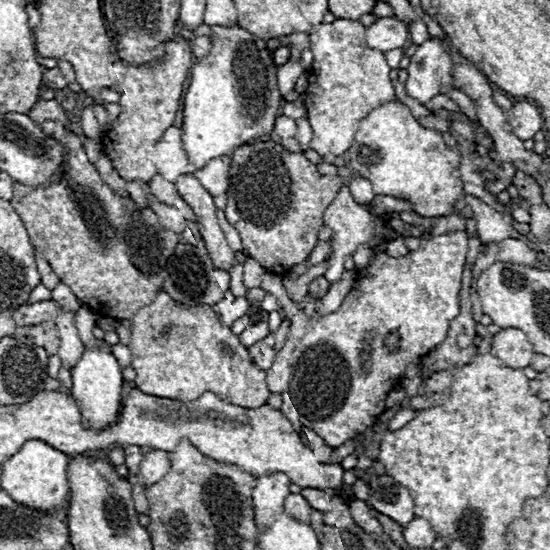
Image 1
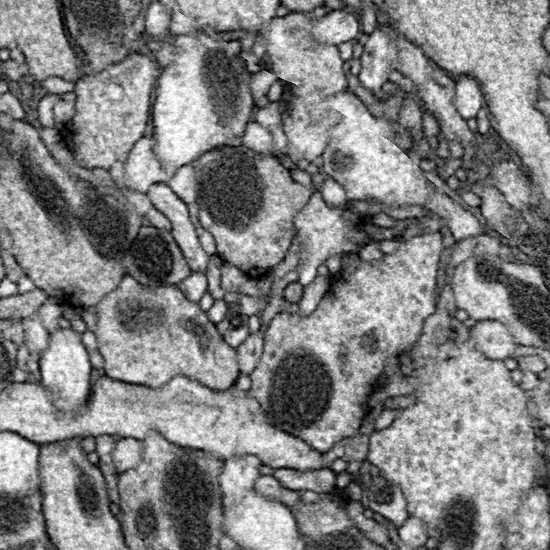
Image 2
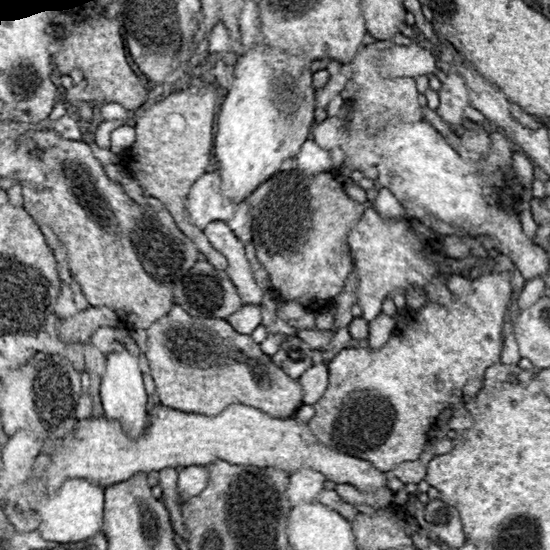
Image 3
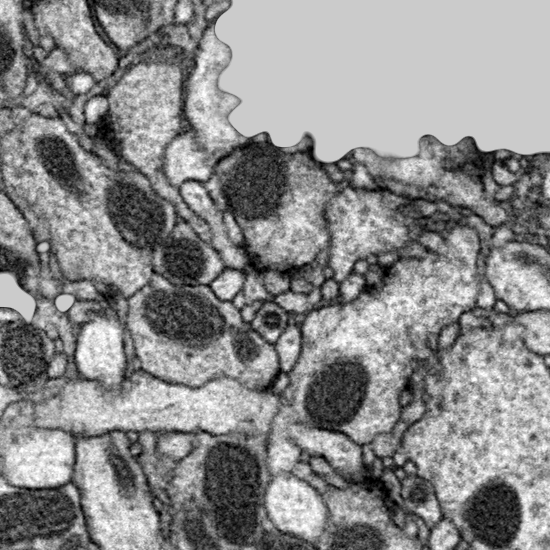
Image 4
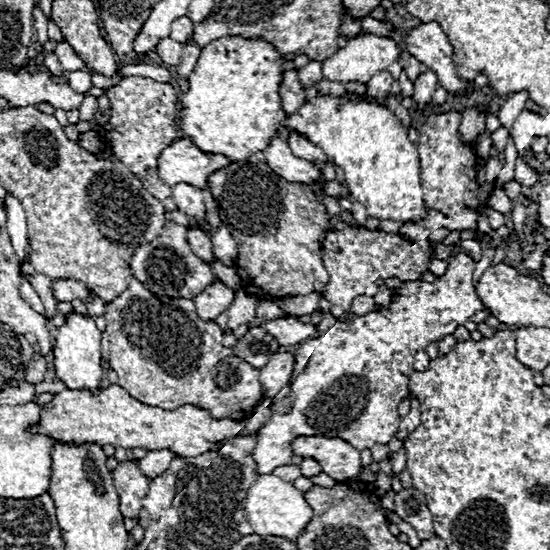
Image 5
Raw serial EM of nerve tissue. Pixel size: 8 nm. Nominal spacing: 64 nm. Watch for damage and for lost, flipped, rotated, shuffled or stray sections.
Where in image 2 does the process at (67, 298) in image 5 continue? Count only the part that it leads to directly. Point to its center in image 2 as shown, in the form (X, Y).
(14, 307)

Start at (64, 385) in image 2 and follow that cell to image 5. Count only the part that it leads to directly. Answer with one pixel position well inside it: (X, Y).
(78, 357)

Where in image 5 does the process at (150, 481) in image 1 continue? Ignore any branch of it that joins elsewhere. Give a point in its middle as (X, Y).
(155, 463)

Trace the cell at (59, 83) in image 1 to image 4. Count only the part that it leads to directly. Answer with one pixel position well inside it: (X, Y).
(57, 61)

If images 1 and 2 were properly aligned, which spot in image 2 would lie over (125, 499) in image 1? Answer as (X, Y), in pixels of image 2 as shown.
(97, 488)

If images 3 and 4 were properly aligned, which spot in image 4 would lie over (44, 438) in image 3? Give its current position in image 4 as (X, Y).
(14, 393)

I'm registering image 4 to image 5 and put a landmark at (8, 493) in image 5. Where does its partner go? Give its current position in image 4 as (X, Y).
(30, 483)

